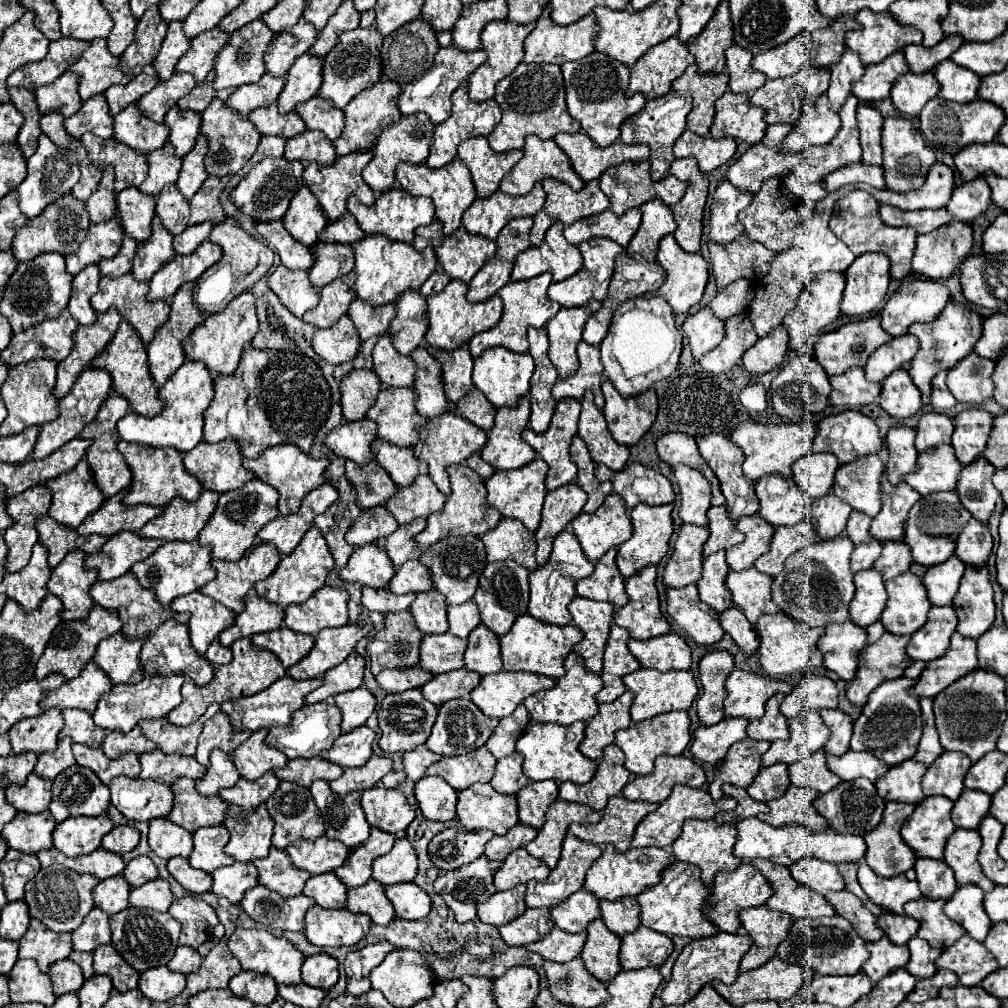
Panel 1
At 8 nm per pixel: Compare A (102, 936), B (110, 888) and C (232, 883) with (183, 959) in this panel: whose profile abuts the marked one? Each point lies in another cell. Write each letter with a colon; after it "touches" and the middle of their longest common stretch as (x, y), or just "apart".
A: apart
B: apart
C: apart

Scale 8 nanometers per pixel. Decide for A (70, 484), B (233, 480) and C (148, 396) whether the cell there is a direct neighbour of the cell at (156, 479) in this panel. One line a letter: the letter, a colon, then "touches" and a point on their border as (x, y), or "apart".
A: apart
B: touches (191, 473)
C: apart

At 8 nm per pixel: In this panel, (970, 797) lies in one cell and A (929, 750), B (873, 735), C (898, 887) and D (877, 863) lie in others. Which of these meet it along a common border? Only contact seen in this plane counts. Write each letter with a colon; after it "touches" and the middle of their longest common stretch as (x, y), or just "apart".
A: apart
B: apart
C: apart
D: apart

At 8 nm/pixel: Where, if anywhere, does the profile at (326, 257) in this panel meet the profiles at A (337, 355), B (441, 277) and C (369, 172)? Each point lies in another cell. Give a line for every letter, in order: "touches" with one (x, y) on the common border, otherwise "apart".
A: apart
B: apart
C: apart

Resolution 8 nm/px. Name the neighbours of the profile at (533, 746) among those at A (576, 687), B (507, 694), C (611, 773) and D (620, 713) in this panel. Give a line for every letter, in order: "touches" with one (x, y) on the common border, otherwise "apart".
A: touches (560, 723)
B: apart
C: touches (584, 783)
D: touches (581, 742)

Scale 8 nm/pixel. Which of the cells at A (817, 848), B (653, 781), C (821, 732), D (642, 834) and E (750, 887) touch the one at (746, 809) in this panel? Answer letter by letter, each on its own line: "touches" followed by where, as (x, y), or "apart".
A: apart
B: apart
C: apart
D: touches (732, 797)
E: apart

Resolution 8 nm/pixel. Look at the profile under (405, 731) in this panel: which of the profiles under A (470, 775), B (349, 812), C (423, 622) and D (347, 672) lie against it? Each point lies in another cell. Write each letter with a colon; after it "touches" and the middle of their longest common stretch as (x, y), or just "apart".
A: apart
B: apart
C: apart
D: apart

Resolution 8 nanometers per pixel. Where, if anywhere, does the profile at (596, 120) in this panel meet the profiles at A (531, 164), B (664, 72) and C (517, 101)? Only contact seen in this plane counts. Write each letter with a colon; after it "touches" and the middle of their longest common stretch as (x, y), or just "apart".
A: apart
B: touches (628, 82)
C: touches (565, 99)

